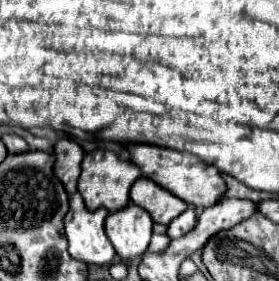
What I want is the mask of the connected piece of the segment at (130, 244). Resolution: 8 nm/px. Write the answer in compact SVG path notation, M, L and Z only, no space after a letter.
M129 204L127 208L107 216L105 232L115 252L123 260L131 260L147 252L147 246L153 234L153 220L147 214L147 210L135 204Z

